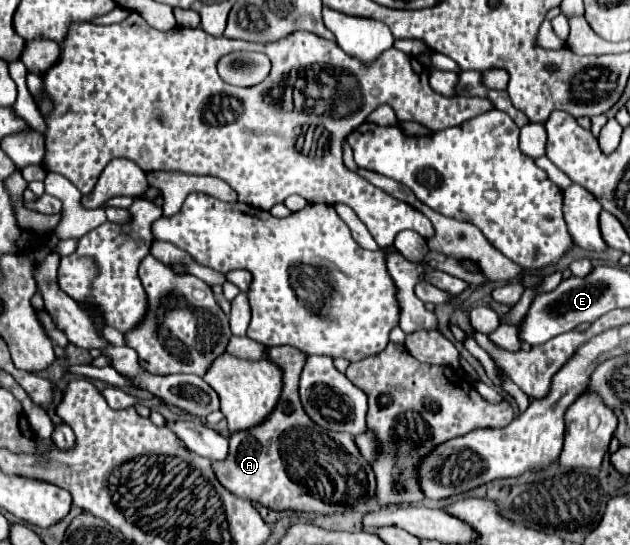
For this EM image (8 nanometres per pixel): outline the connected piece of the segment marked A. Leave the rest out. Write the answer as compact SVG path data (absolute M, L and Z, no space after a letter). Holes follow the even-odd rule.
M273 346L267 356L283 368L281 398L273 414L261 426L237 432L229 438L229 458L225 462L213 462L213 472L221 486L233 496L259 502L271 510L311 512L319 516L353 510L357 502L373 498L375 474L371 464L365 462L357 450L353 436L317 426L299 402L299 374L307 354L295 346ZM281 446L287 446L287 466L281 456Z

